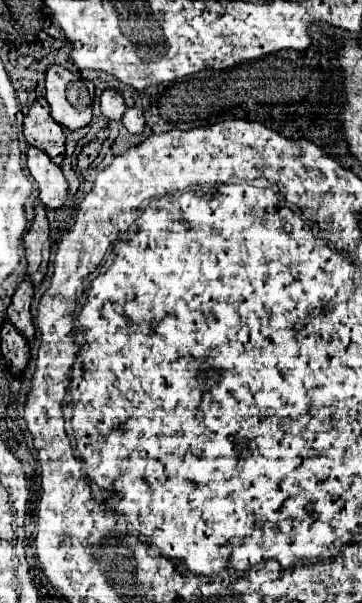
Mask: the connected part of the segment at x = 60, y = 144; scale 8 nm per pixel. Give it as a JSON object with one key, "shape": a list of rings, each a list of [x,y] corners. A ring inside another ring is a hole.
{"shape":[[[38,97],[24,117],[24,137],[30,145],[42,149],[50,155],[50,159],[60,165],[64,159],[64,131],[52,119],[50,105],[44,97]]]}

